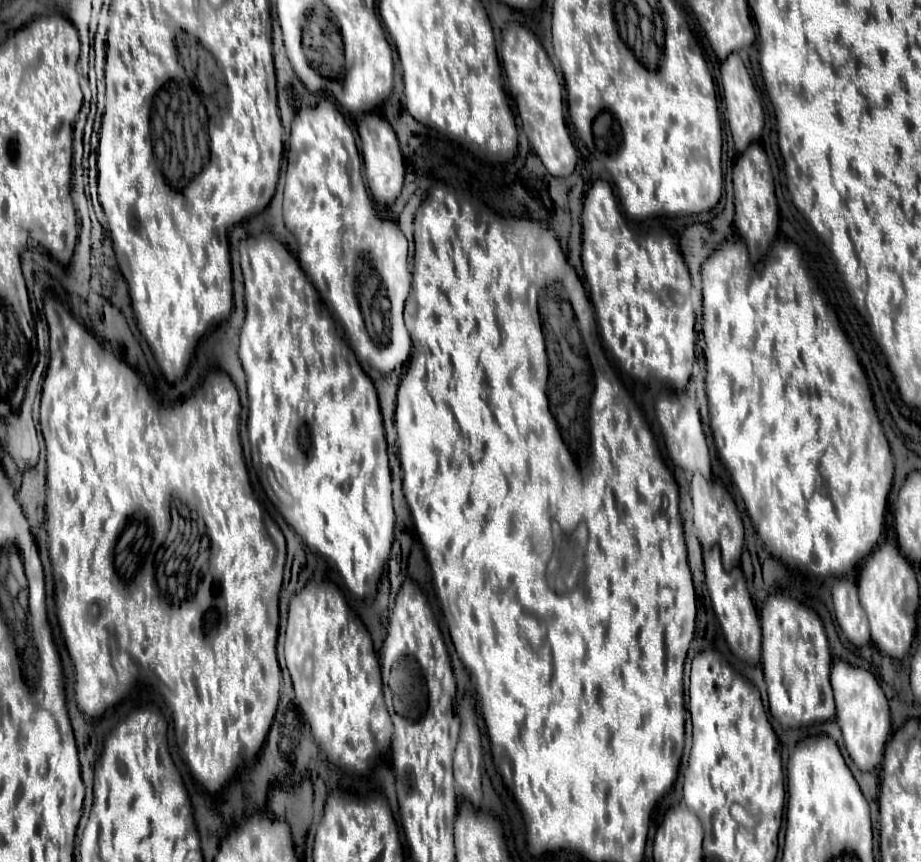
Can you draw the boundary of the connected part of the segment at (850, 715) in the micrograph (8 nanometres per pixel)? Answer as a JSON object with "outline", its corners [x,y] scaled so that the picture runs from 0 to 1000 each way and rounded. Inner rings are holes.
{"outline":[[[911,765],[902,774],[902,795],[907,802],[907,816],[909,816],[909,839],[915,848],[922,878],[935,894],[952,892],[957,887],[959,869],[967,850],[965,818],[954,790],[946,778],[922,771],[920,767]]]}

